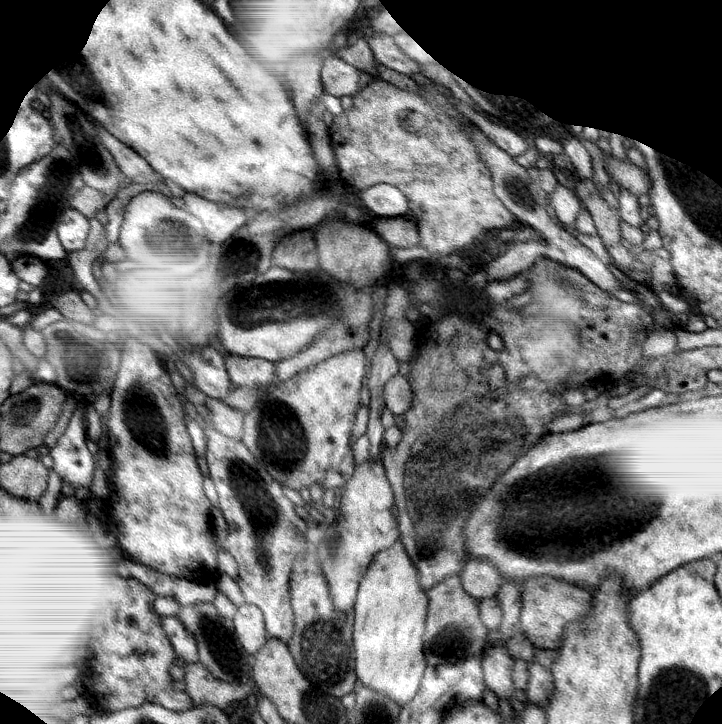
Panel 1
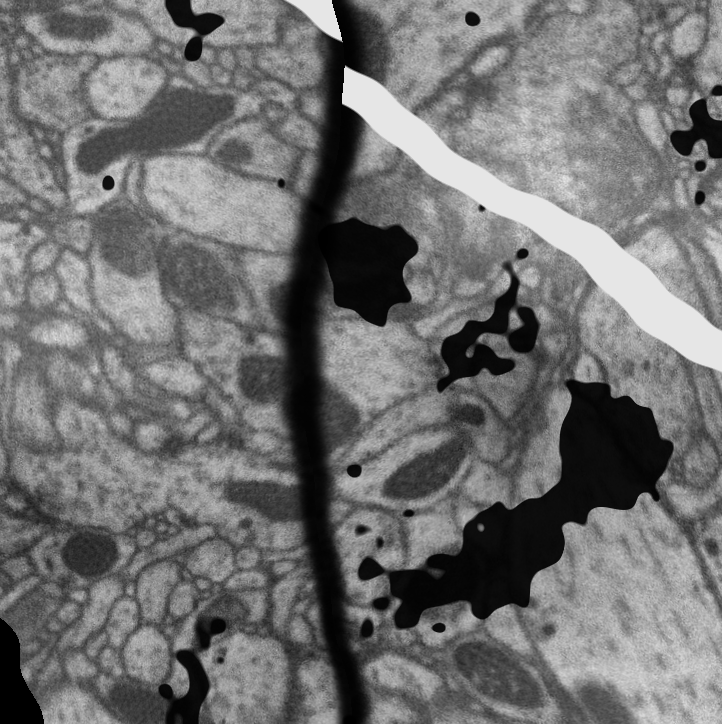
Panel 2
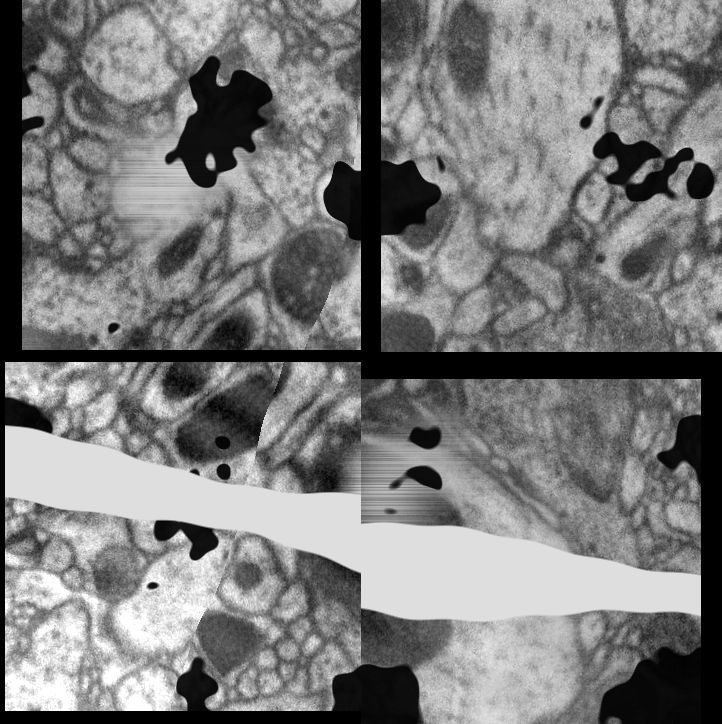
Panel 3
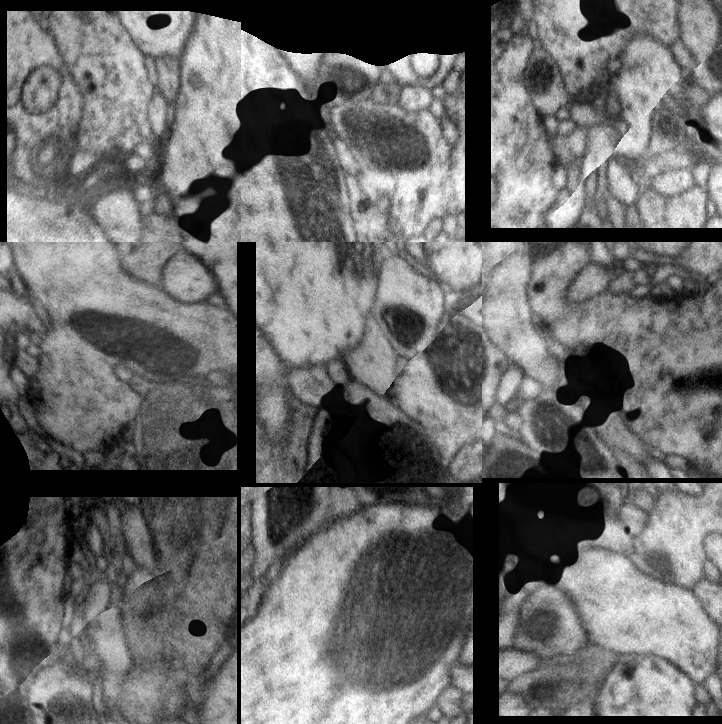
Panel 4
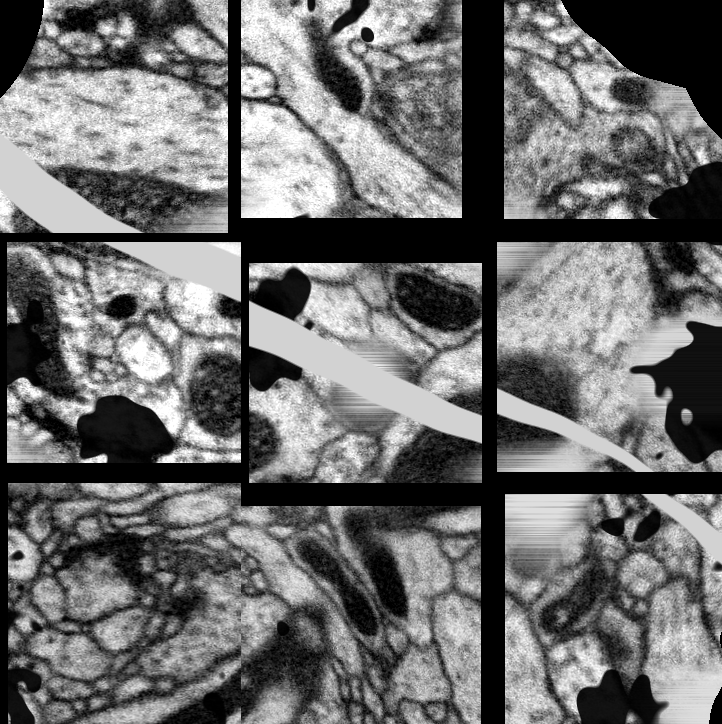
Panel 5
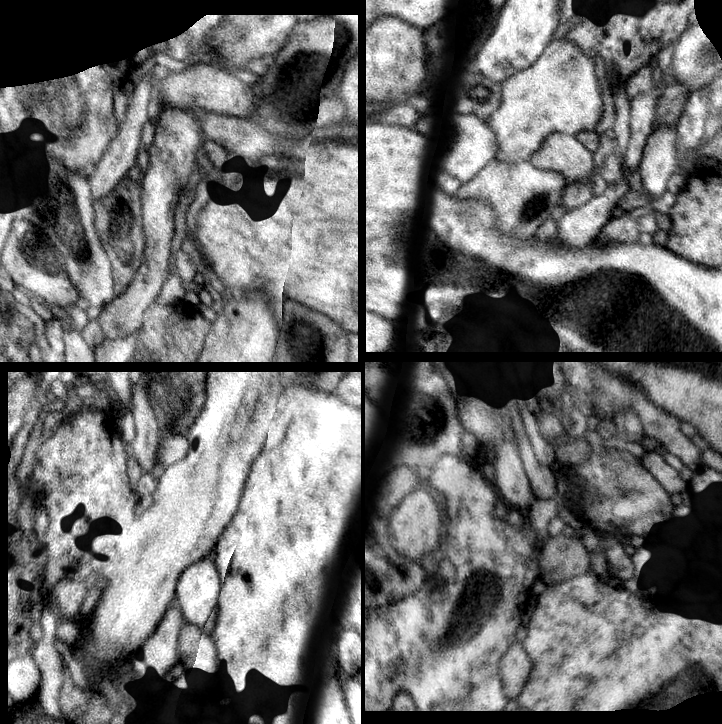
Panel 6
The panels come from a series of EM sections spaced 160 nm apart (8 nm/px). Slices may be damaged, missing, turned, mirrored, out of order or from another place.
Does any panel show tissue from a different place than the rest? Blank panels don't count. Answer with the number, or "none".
none

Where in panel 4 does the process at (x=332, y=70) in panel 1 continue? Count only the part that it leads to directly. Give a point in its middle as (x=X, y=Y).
(x=115, y=211)

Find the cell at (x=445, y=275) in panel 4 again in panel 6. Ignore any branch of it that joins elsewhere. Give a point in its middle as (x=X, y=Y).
(x=416, y=524)

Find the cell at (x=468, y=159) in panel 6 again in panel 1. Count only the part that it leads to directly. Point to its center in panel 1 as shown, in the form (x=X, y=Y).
(x=454, y=633)

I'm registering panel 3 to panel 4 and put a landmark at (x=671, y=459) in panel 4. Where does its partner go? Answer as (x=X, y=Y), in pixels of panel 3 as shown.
(x=70, y=412)

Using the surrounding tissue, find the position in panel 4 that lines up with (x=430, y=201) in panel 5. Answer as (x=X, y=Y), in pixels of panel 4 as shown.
(x=289, y=461)

